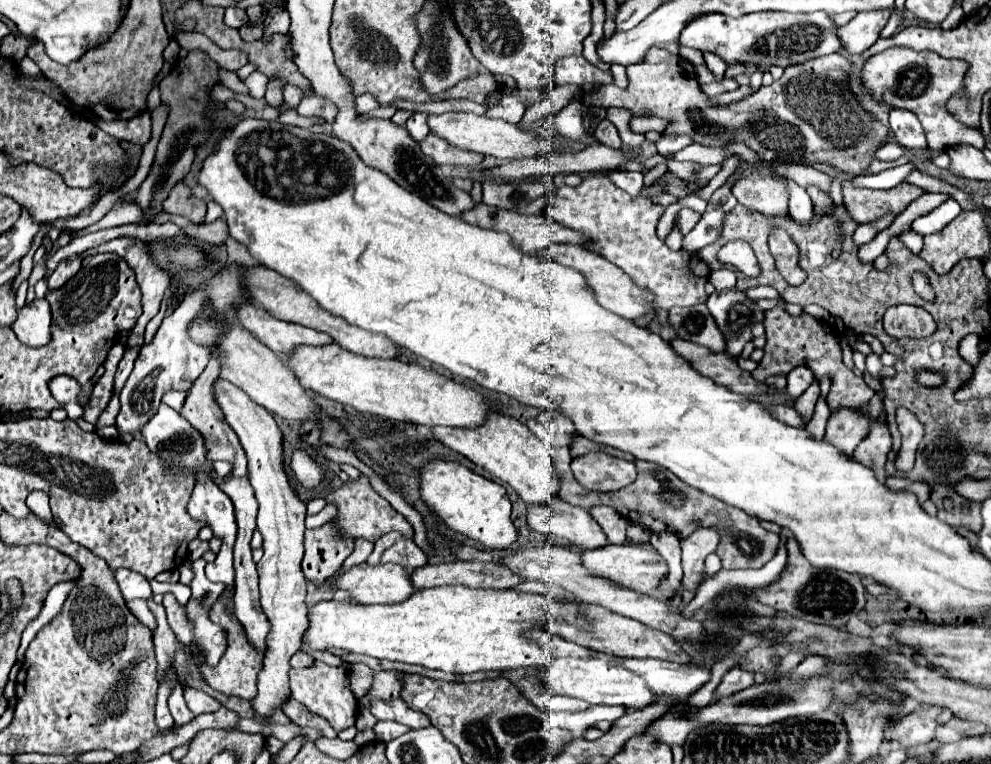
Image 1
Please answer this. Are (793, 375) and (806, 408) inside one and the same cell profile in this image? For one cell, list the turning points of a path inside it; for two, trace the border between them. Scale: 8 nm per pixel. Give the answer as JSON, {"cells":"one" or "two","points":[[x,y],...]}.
{"cells":"two","points":[[797,399],[810,387],[810,384],[813,384],[813,381],[815,379]]}

